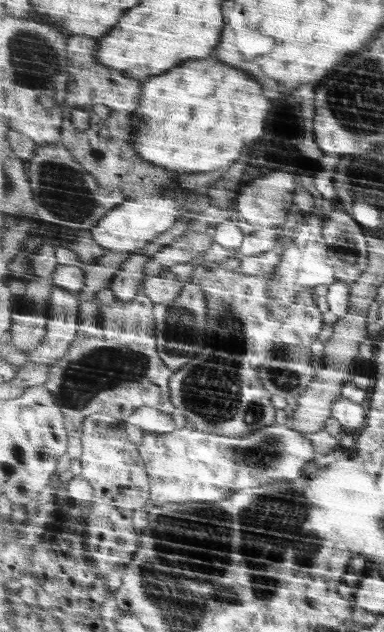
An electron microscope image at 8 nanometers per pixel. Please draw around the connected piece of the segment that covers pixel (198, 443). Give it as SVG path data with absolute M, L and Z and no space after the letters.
M188 422L185 427L168 434L145 432L140 446L142 456L148 464L152 479L152 500L158 506L168 502L218 502L232 497L238 490L258 489L266 484L282 480L298 481L306 467L317 457L314 442L302 431L294 430L289 423L272 425L242 438L229 437L205 431Z

